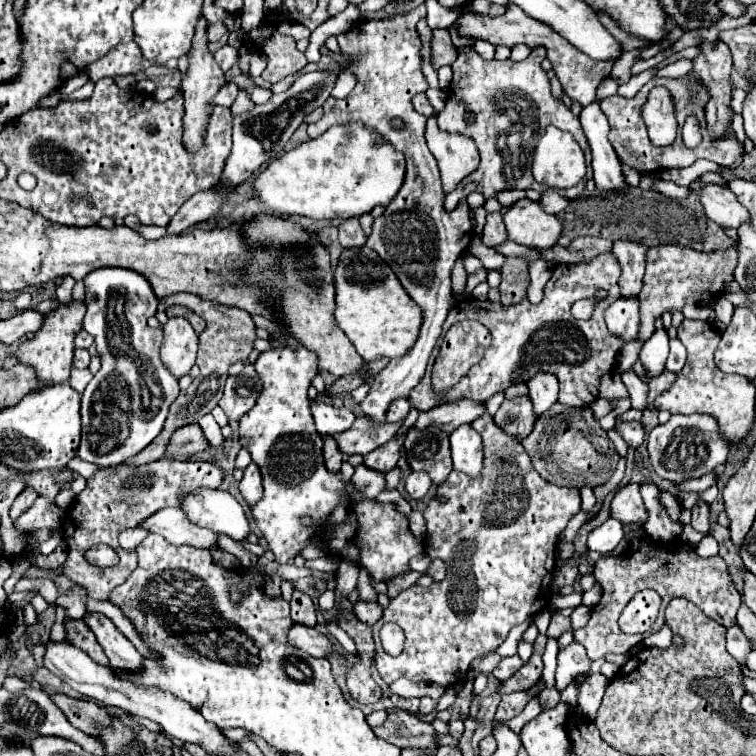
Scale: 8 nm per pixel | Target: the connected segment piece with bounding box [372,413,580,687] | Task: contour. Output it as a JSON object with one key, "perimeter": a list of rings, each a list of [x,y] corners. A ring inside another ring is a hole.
{"perimeter":[[[484,413],[472,427],[482,435],[484,441],[484,471],[480,477],[469,477],[465,473],[452,470],[444,485],[438,487],[438,495],[448,497],[446,503],[432,499],[424,511],[428,535],[426,535],[426,555],[432,559],[442,559],[446,563],[446,579],[432,583],[426,589],[402,591],[390,605],[384,609],[384,615],[378,623],[372,625],[372,639],[376,641],[376,669],[386,685],[406,677],[412,681],[438,683],[450,687],[462,681],[468,673],[472,659],[488,655],[498,649],[508,631],[542,611],[550,603],[550,583],[556,563],[556,543],[568,521],[580,511],[580,491],[574,487],[558,487],[542,479],[522,449],[522,445],[502,433],[492,417]],[[384,623],[396,623],[406,635],[404,651],[398,657],[384,653],[378,643],[378,631]]]}

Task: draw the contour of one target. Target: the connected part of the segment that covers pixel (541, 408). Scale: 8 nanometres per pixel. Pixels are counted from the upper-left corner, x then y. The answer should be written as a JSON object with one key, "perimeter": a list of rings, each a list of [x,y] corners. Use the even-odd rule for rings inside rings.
{"perimeter":[[[538,373],[528,381],[530,401],[534,405],[534,415],[546,413],[558,399],[558,379],[550,373]]]}

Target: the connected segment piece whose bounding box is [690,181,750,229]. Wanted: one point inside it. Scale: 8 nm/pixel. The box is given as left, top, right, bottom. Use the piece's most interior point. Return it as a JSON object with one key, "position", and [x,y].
{"position":[721,205]}

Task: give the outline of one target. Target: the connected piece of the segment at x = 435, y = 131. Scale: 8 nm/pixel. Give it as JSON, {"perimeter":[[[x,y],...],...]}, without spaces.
{"perimeter":[[[436,117],[428,119],[426,143],[438,161],[442,173],[442,187],[446,193],[450,193],[468,173],[476,171],[478,149],[474,141],[466,135],[440,131]]]}

